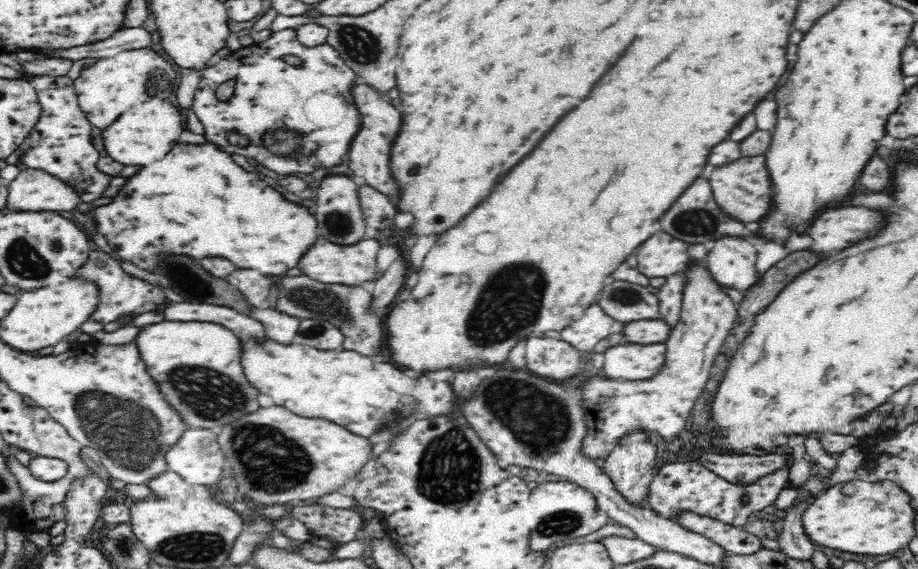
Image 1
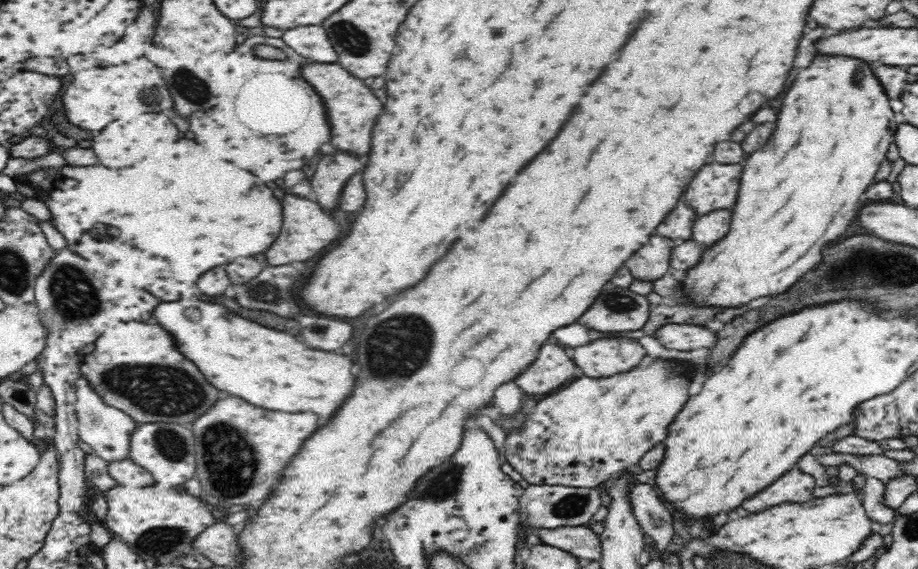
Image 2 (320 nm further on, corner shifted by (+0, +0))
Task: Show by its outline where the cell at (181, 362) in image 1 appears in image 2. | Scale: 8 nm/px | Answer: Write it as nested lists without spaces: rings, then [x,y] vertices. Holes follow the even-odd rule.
[[[124,322],[100,334],[94,350],[85,356],[80,372],[103,394],[104,400],[132,415],[139,423],[174,423],[190,426],[218,400],[230,394],[214,388],[202,370],[178,348],[176,337],[160,324]]]

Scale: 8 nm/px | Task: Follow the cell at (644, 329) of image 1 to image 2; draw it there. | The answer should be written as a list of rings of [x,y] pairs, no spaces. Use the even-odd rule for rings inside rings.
[[[664,324],[653,334],[656,342],[670,350],[696,350],[710,348],[715,343],[715,333],[702,326]]]

